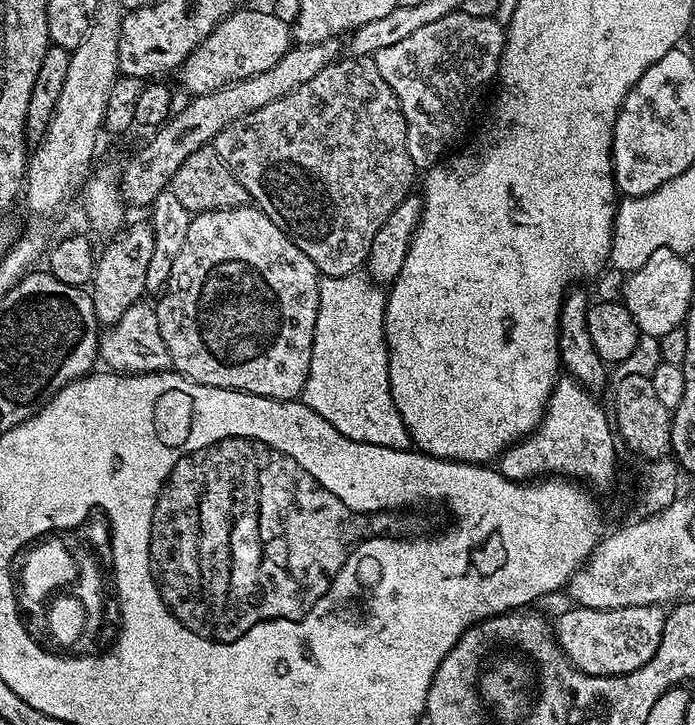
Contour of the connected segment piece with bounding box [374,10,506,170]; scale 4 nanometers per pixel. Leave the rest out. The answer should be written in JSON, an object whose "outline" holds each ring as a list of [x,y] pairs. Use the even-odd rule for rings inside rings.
{"outline":[[[457,10],[446,14],[446,18],[438,18],[438,22],[422,26],[396,45],[386,46],[376,52],[374,59],[378,74],[382,74],[386,86],[394,90],[406,118],[406,150],[410,150],[410,158],[417,170],[427,170],[440,163],[449,151],[447,148],[463,134],[484,87],[497,79],[505,39],[505,25],[493,17],[474,18],[474,14]]]}

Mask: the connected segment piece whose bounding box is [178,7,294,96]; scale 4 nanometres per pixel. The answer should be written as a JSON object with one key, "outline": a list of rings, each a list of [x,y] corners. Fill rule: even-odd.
{"outline":[[[241,7],[228,17],[193,52],[178,69],[180,84],[192,96],[205,96],[239,80],[270,70],[293,47],[289,24],[276,18],[271,10]]]}

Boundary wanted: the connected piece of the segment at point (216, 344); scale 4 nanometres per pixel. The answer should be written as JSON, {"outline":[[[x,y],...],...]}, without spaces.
{"outline":[[[245,206],[242,208],[223,208],[222,210],[210,210],[198,212],[193,215],[190,222],[190,230],[186,230],[186,243],[182,245],[182,251],[178,258],[174,258],[174,270],[170,270],[170,278],[164,285],[163,295],[160,301],[155,301],[154,307],[158,314],[158,330],[162,330],[162,342],[166,342],[166,350],[172,359],[172,368],[189,376],[194,382],[202,382],[206,386],[218,386],[229,388],[235,392],[249,392],[262,398],[274,398],[275,400],[295,400],[304,391],[306,374],[310,370],[310,354],[314,346],[314,322],[318,322],[318,294],[320,293],[320,281],[322,277],[319,270],[294,246],[292,239],[260,208]]]}

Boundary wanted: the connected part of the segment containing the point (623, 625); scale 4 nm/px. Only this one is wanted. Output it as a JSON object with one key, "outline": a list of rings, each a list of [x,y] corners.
{"outline":[[[630,606],[629,608],[576,608],[555,617],[554,635],[568,660],[587,676],[624,676],[638,670],[654,658],[662,642],[664,616],[656,608]]]}

